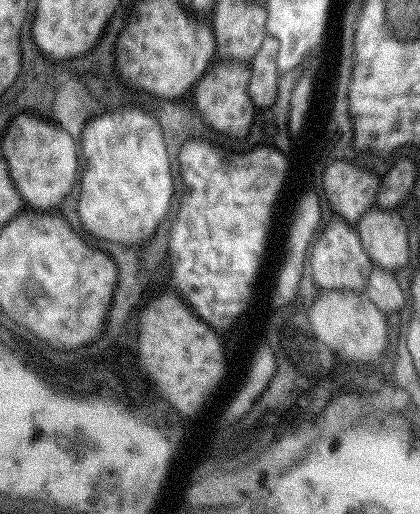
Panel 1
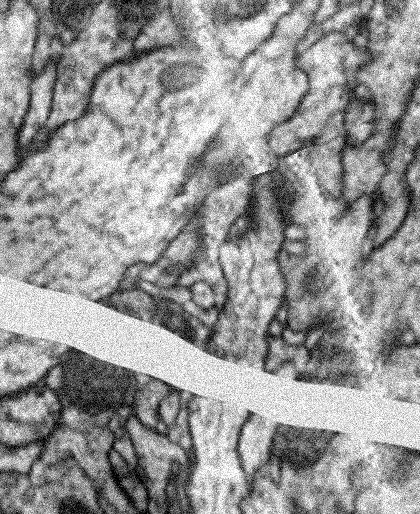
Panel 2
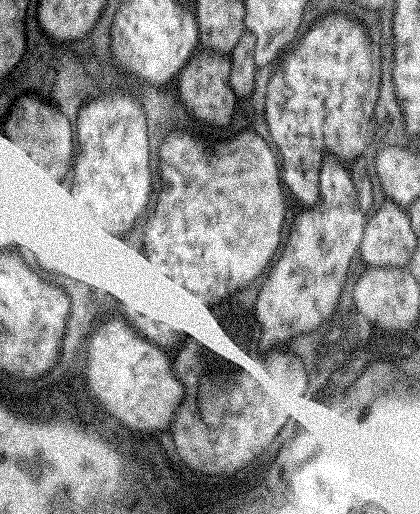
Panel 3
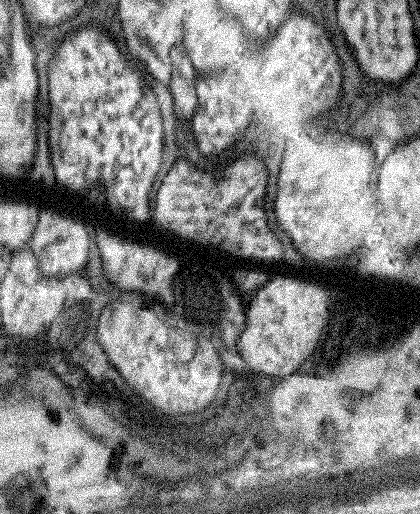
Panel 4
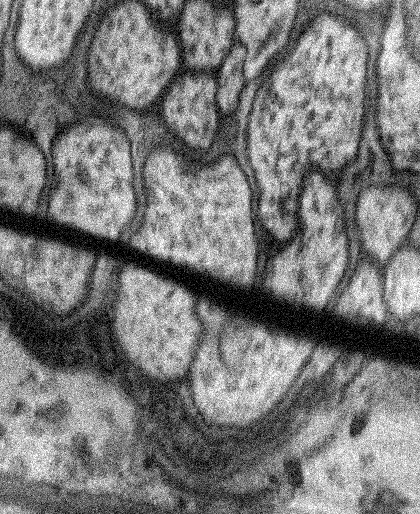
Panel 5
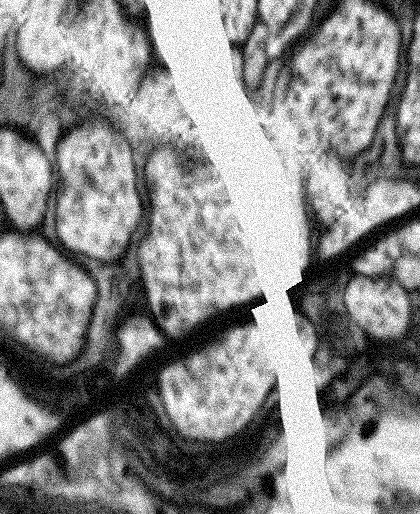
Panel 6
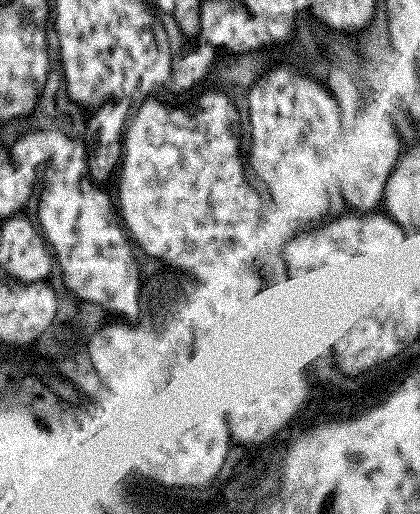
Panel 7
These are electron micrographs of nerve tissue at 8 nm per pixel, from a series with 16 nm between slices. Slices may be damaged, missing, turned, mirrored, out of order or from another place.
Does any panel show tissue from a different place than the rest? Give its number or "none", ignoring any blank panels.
2

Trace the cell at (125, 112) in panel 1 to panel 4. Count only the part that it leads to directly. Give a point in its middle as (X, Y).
(320, 200)

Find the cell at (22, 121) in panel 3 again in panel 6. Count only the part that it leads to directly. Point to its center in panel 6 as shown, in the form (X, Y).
(17, 166)

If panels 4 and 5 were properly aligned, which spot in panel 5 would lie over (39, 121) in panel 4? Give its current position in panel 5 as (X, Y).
(374, 100)

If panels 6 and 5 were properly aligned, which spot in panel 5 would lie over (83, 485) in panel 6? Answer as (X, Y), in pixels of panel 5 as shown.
(106, 478)

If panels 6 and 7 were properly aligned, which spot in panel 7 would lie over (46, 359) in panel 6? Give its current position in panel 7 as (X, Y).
(366, 373)

